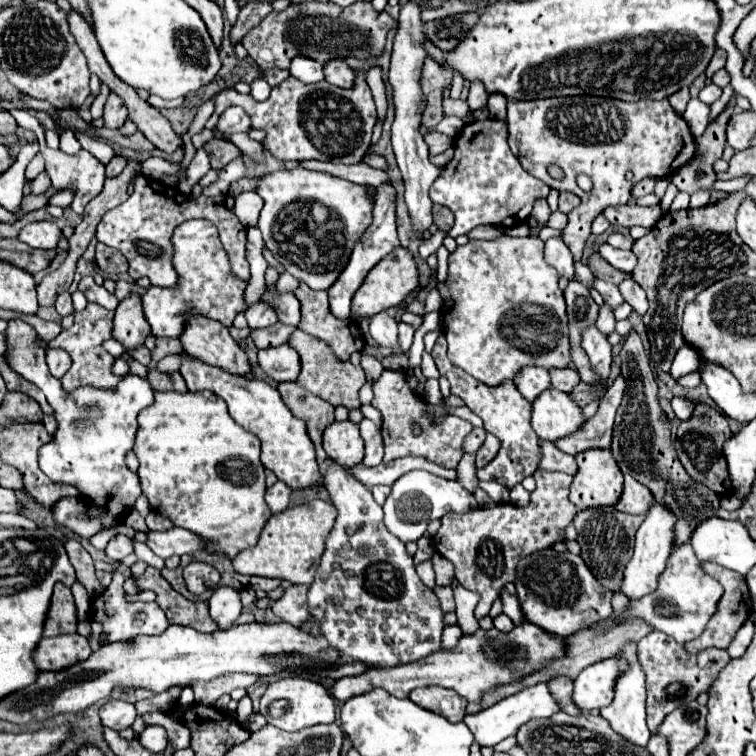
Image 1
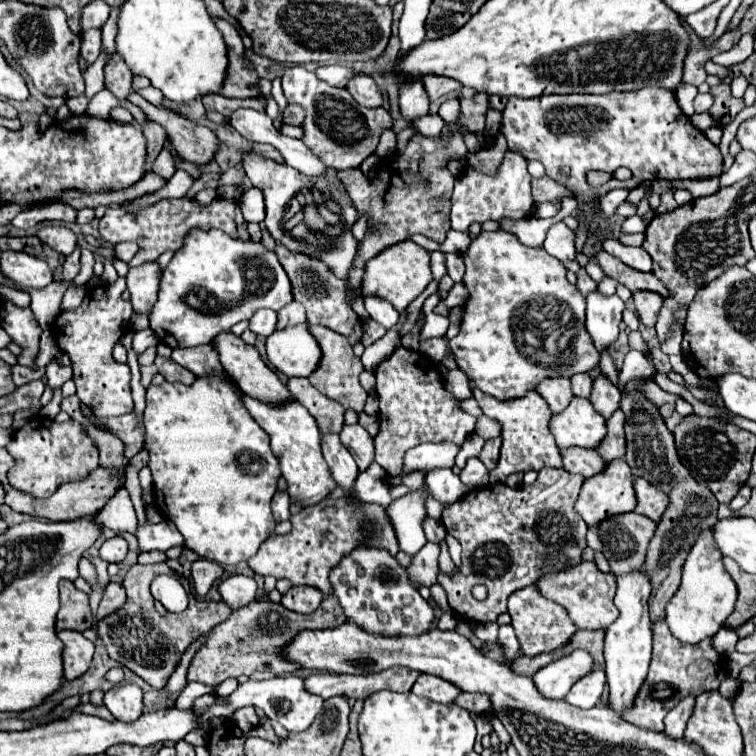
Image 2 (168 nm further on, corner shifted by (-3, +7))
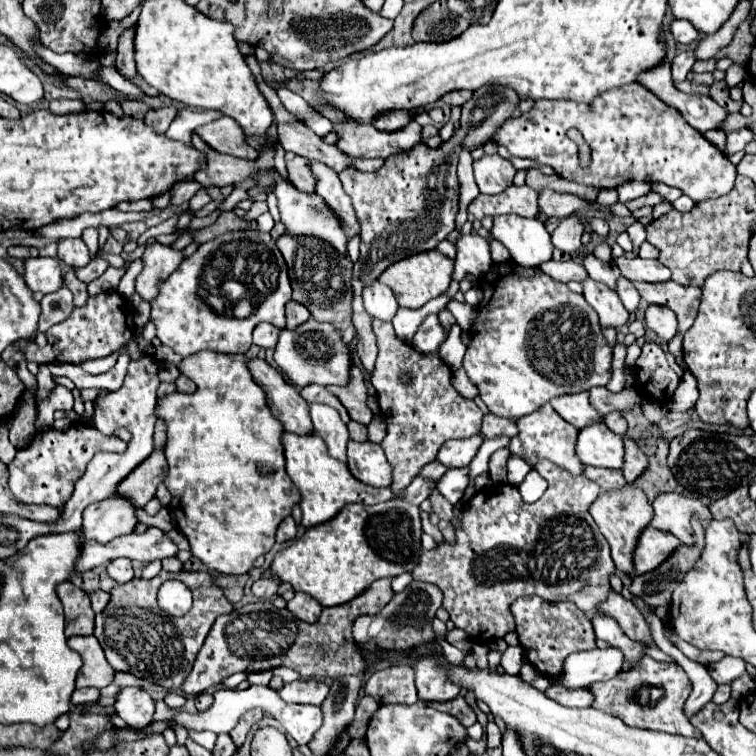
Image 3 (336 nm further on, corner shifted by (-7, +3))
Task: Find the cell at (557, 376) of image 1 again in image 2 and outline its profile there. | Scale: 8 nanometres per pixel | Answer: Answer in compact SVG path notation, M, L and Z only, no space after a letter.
M587 373L573 375L573 377L571 377L571 383L573 383L573 393L575 393L577 397L585 397L585 399L589 399L589 395L591 395L591 387L593 387L593 379L591 379Z

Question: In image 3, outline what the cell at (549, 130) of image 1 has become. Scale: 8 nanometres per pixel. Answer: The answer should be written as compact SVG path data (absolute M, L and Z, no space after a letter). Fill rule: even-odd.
M633 83L625 89L611 89L603 95L599 95L591 105L581 105L573 101L551 101L551 99L539 99L533 105L533 111L521 113L519 117L509 117L501 129L493 135L493 139L499 145L505 145L507 151L513 157L525 157L539 161L543 165L553 167L553 171L563 177L577 181L581 185L597 187L597 189L615 189L627 181L651 181L651 183L665 183L671 187L681 189L685 195L689 195L695 203L721 197L729 193L733 187L733 181L737 177L735 165L713 145L709 143L697 129L693 129L677 109L671 109L661 99L657 99L651 91L647 91L643 85ZM575 127L583 135L583 139L591 147L591 165L587 171L581 171L579 159L577 159L577 145L567 137L567 131Z

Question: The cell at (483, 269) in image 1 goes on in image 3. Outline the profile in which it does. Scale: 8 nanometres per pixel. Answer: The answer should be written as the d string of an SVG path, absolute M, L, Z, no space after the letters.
M493 263L481 277L483 301L471 327L471 343L463 357L463 369L479 389L479 397L493 415L517 419L533 413L549 399L561 393L579 393L595 385L607 385L611 377L611 347L607 345L597 313L583 295L569 291L563 281L543 273L539 267L521 267L517 263Z

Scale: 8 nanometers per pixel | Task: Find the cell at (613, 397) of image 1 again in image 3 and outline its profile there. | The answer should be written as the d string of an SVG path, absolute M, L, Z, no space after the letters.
M623 435L625 439L625 459L623 459L623 475L629 483L633 483L643 469L647 467L647 457L643 455L643 451L637 447L635 441L631 441L627 435Z

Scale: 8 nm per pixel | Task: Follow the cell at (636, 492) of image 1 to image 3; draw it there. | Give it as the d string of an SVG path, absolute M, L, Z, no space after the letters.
M661 493L653 499L653 519L651 527L673 533L681 543L693 543L691 537L691 515L697 513L703 521L711 521L711 513L707 505L703 505L699 499L691 499L679 493Z

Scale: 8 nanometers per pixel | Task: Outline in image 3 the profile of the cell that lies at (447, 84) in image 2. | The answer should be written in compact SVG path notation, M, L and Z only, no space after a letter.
M451 91L451 93L445 93L441 97L441 101L449 103L449 105L463 105L465 101L469 101L471 95L473 95L471 91Z

